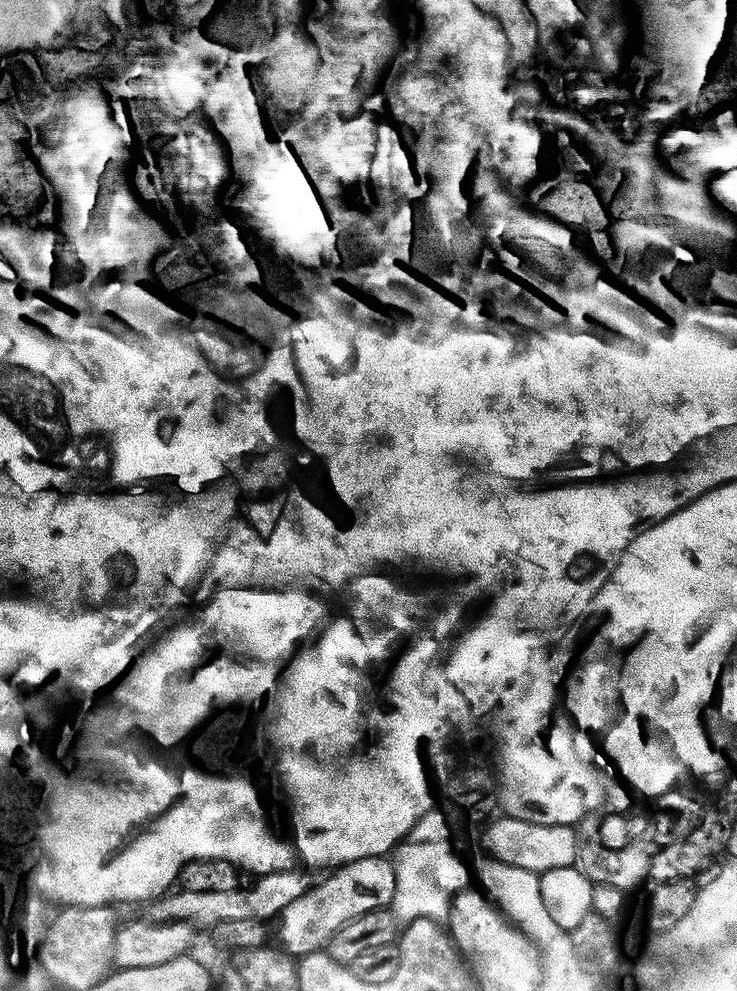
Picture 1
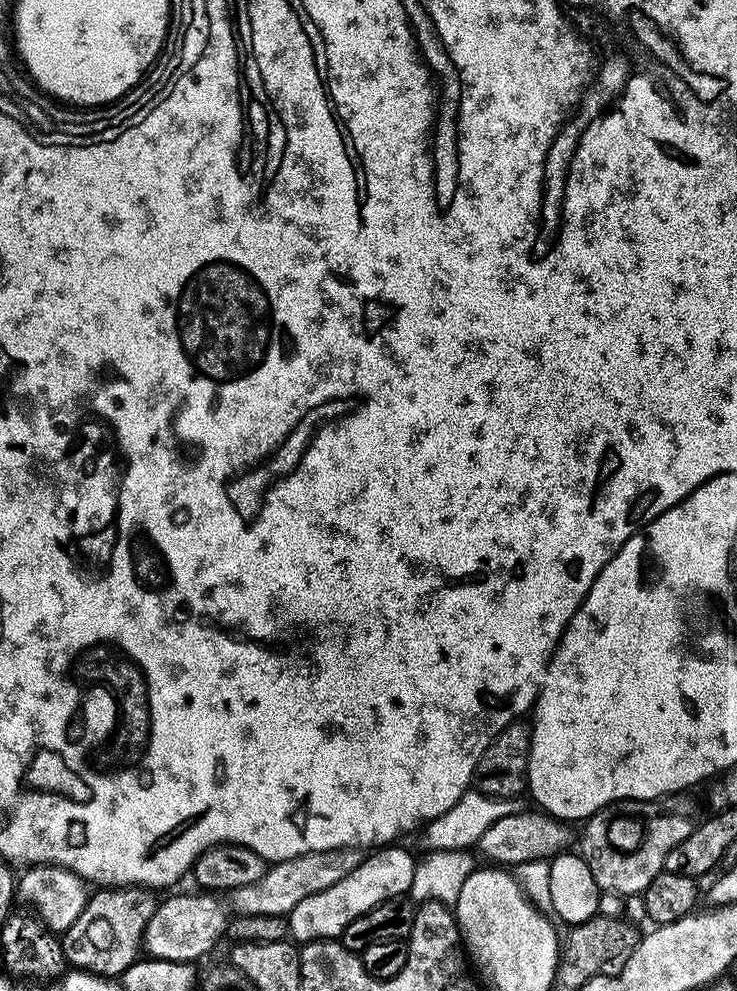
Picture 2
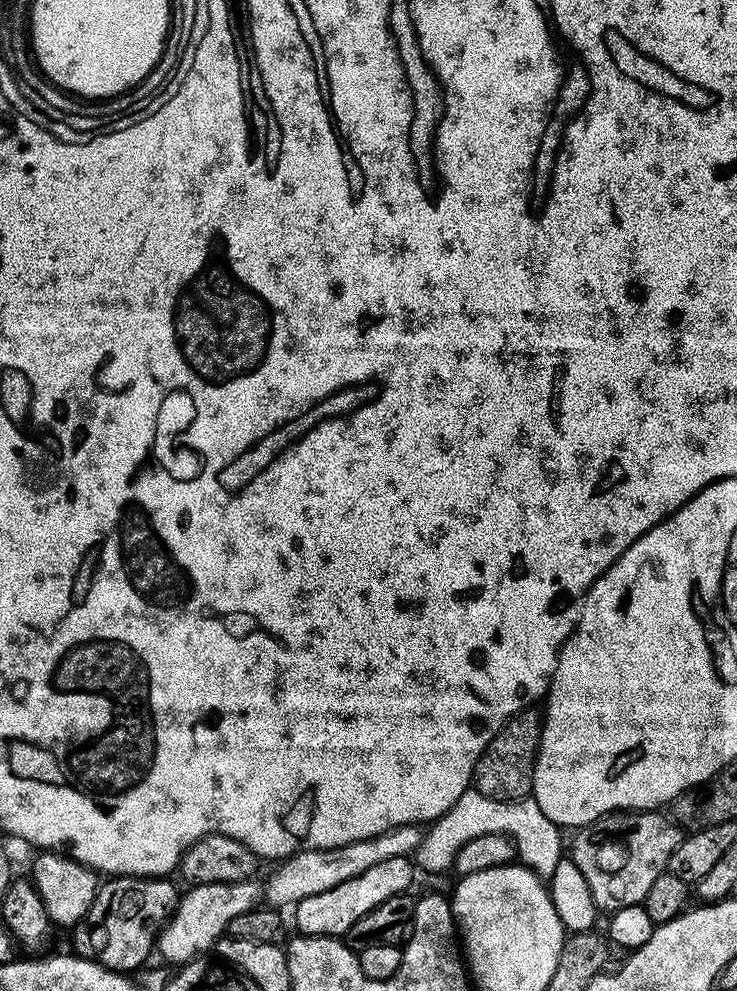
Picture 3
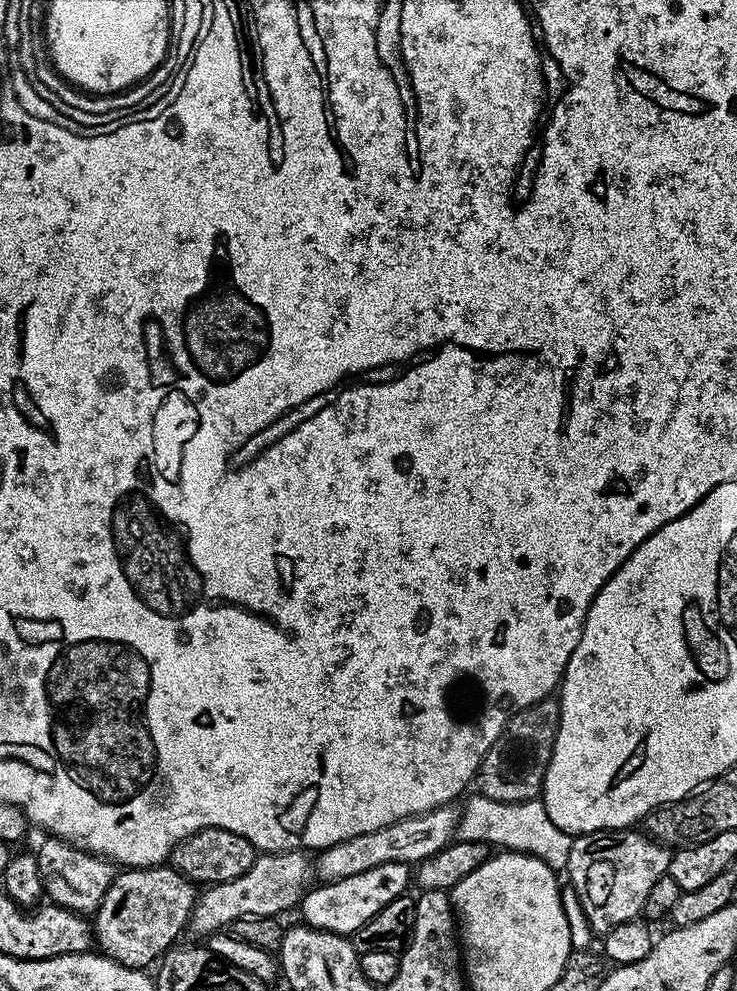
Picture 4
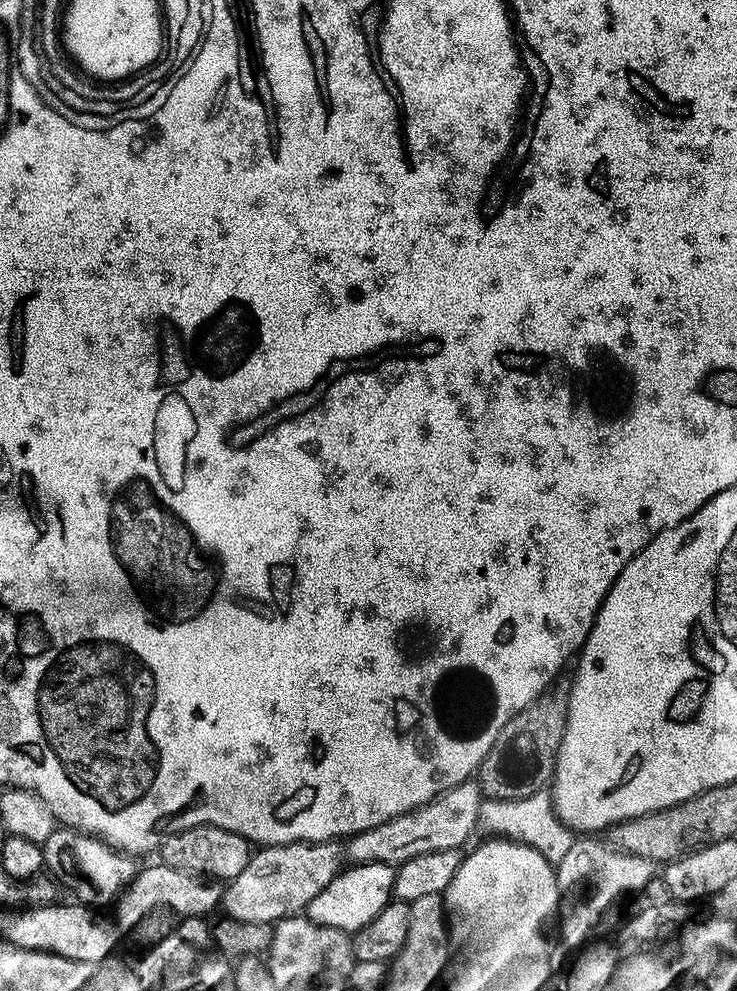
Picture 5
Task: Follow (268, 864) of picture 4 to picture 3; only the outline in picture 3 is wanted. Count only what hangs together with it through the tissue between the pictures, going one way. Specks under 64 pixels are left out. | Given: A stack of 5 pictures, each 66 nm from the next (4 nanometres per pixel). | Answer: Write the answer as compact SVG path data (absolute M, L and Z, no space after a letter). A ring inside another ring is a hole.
M249 880L238 883L206 883L193 885L184 892L170 916L159 931L156 950L175 966L183 966L192 959L211 951L225 935L231 920L257 907L261 899L262 888L257 881Z

